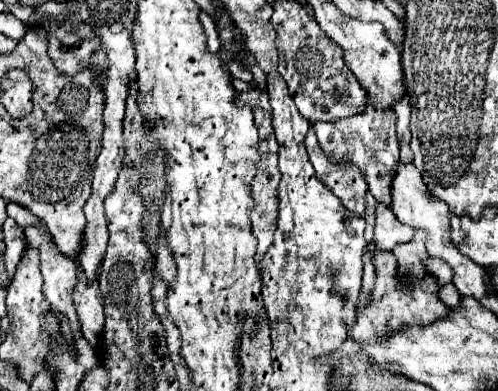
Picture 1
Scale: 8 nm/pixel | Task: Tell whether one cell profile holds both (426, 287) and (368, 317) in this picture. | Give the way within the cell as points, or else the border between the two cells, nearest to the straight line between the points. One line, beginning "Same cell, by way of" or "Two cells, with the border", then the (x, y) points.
Same cell, by way of (410, 288), (400, 304), (381, 308)

